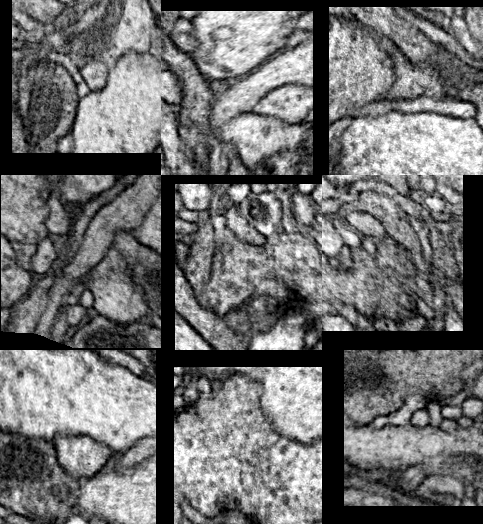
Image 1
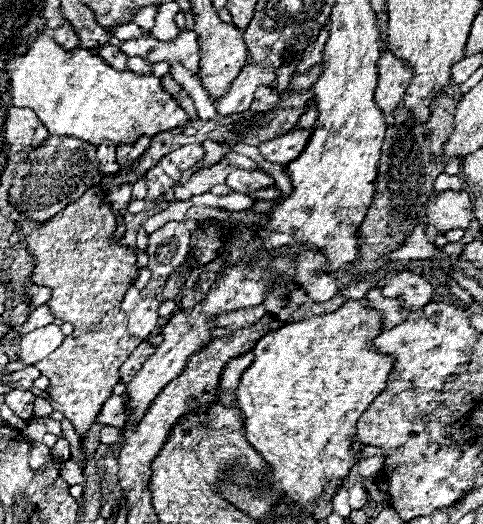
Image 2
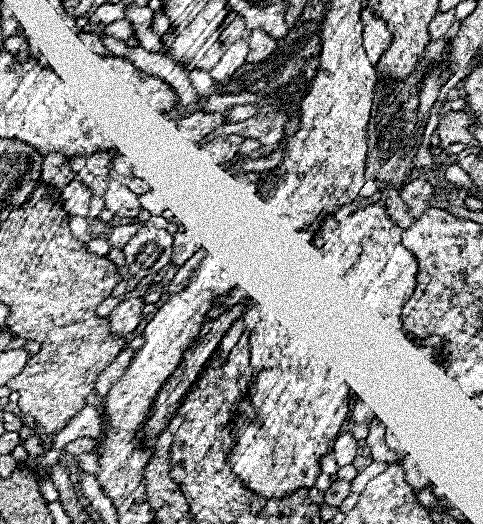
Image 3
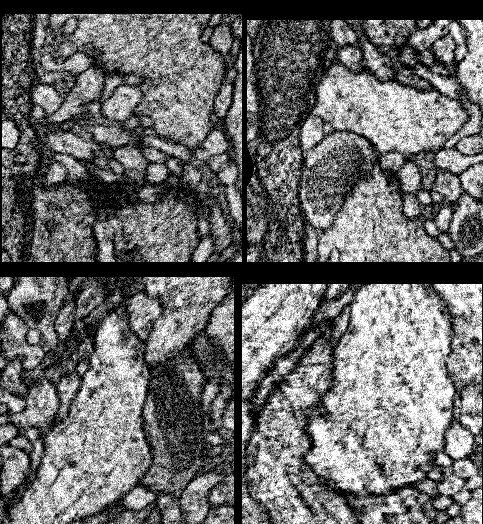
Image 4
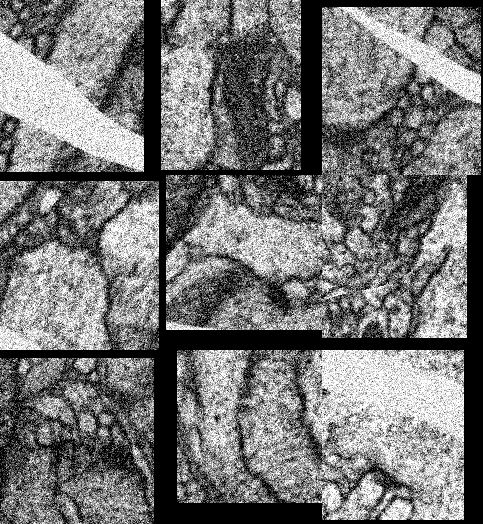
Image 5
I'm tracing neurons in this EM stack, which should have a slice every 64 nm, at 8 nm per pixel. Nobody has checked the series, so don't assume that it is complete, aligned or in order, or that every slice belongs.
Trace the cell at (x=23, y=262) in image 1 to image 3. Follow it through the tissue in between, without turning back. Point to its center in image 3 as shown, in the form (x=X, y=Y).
(x=400, y=213)

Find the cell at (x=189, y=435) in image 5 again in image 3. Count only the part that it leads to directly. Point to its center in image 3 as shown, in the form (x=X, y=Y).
(x=102, y=503)

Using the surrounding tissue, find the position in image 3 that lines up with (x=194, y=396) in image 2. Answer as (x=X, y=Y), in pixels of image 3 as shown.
(x=189, y=391)

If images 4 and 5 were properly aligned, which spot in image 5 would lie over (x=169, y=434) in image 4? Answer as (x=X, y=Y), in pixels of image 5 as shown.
(x=237, y=114)

